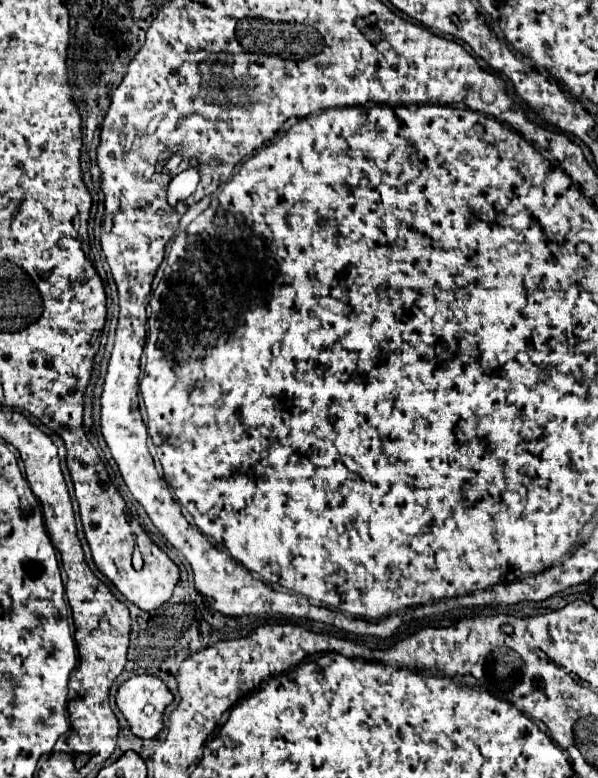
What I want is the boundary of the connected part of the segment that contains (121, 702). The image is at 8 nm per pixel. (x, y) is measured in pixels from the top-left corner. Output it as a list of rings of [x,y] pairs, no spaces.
[[[141,674],[141,676],[133,676],[121,684],[121,688],[117,690],[115,702],[117,702],[117,708],[121,710],[121,714],[125,716],[125,720],[129,722],[131,732],[137,738],[149,740],[149,738],[155,738],[159,734],[159,730],[163,728],[163,710],[173,702],[173,694],[157,676]]]

